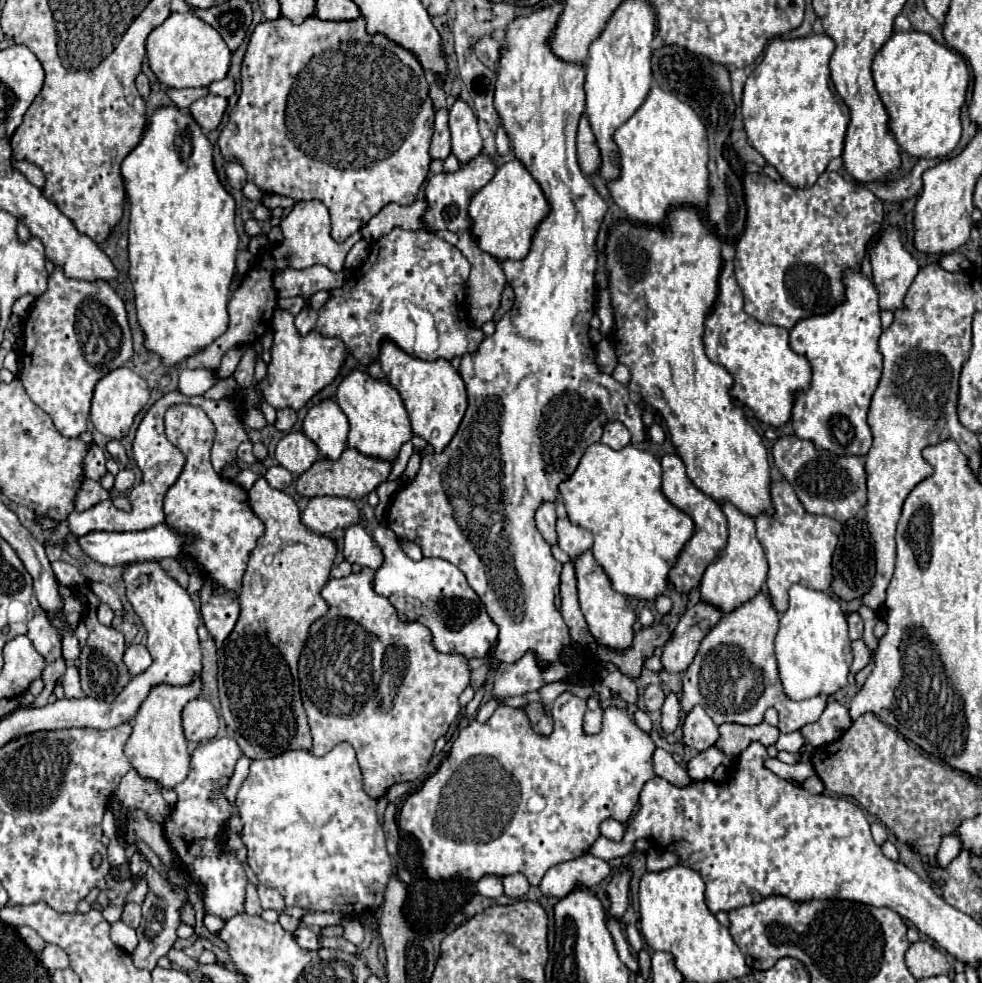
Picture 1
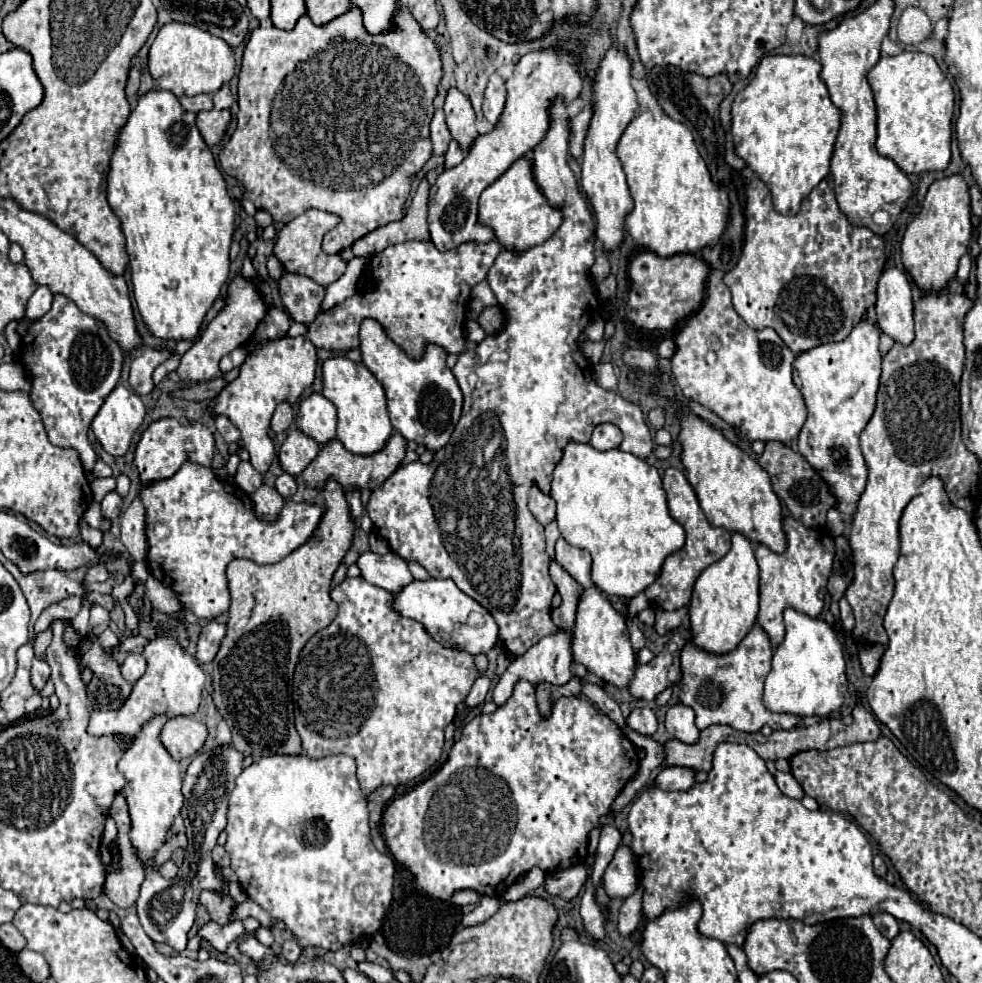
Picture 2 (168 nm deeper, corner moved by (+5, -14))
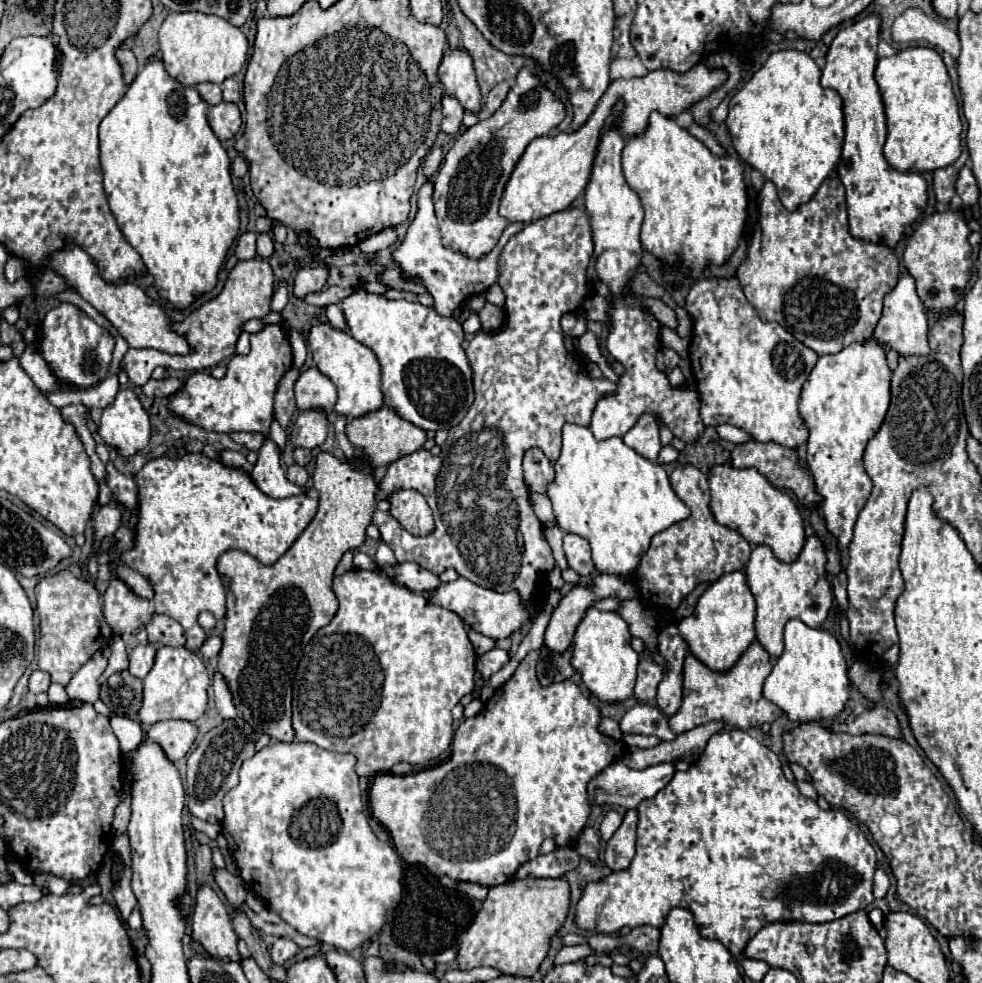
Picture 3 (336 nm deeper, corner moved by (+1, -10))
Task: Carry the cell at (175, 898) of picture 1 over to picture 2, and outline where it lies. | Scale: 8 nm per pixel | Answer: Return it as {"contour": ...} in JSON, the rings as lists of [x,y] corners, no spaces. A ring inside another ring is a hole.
{"contour":[[[229,745],[229,747],[215,747],[211,751],[197,753],[191,765],[187,767],[187,775],[183,779],[185,803],[181,809],[189,839],[185,861],[179,867],[175,879],[163,879],[159,871],[149,871],[137,899],[139,921],[153,943],[165,943],[175,951],[183,951],[187,945],[187,933],[195,921],[199,893],[203,889],[221,889],[221,883],[215,877],[211,851],[217,845],[219,833],[225,829],[227,799],[235,789],[237,775],[243,771],[241,763],[243,763],[243,755]]]}

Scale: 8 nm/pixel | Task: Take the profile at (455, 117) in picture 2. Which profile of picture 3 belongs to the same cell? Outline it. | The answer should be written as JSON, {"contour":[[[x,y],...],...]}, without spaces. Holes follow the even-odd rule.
{"contour":[[[447,47],[439,65],[439,79],[445,85],[445,93],[457,97],[467,111],[481,109],[481,91],[473,69],[473,59],[465,49]]]}

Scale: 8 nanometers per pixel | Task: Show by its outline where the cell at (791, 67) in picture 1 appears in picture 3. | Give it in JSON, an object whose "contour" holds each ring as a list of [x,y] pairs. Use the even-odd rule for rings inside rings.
{"contour":[[[777,51],[729,103],[727,129],[735,151],[767,181],[773,181],[789,211],[815,195],[841,157],[843,101],[839,93],[825,93],[819,77],[821,69],[807,53]]]}

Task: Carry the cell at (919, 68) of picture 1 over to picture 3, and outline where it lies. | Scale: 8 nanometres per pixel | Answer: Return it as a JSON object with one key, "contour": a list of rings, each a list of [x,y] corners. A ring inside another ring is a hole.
{"contour":[[[907,47],[893,57],[883,57],[875,69],[885,115],[885,157],[897,171],[935,171],[951,165],[961,155],[963,123],[951,77],[941,55],[931,47]]]}

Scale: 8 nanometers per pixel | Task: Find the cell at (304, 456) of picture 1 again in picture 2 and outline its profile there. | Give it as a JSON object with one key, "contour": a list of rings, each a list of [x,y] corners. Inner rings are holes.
{"contour":[[[291,431],[285,443],[281,445],[277,457],[281,469],[297,477],[317,457],[317,453],[319,453],[319,445],[311,437],[305,437],[301,431]]]}

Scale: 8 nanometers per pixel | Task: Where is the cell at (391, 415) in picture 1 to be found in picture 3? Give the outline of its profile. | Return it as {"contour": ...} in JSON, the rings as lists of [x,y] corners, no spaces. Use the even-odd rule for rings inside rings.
{"contour":[[[321,321],[309,329],[307,343],[319,371],[325,373],[337,387],[337,413],[343,413],[347,417],[361,417],[369,411],[377,411],[383,405],[381,369],[375,353],[369,347],[353,339],[347,331]]]}

